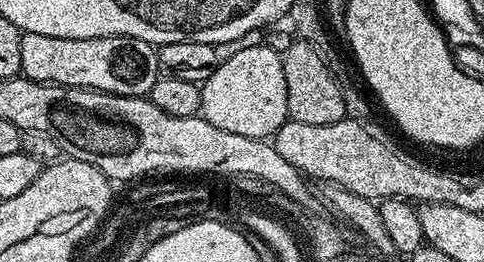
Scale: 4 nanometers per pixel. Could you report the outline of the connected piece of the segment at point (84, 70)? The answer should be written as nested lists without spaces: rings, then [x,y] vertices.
[[[40,31],[21,34],[21,72],[38,83],[84,87],[125,97],[150,96],[153,85],[161,77],[158,50],[137,37],[66,39],[42,35]]]

